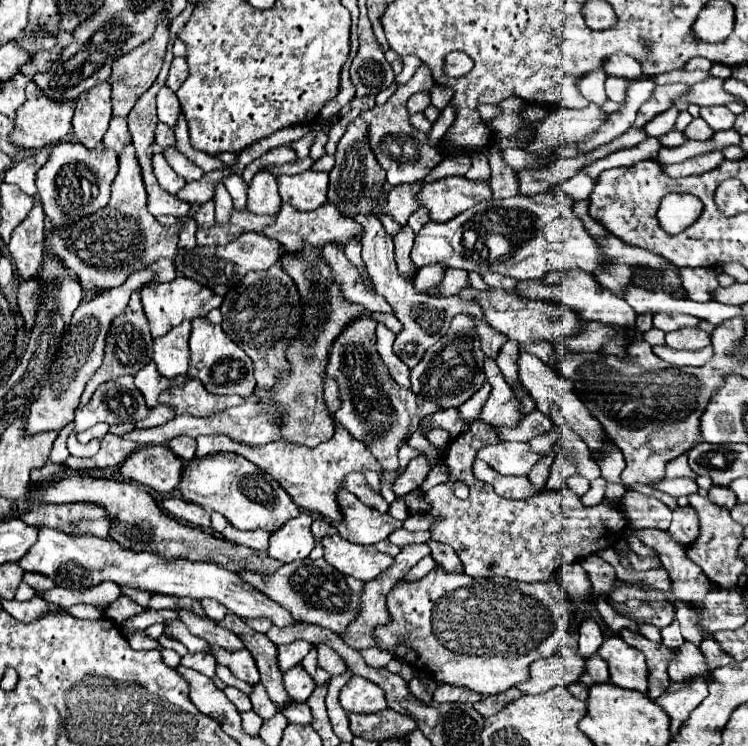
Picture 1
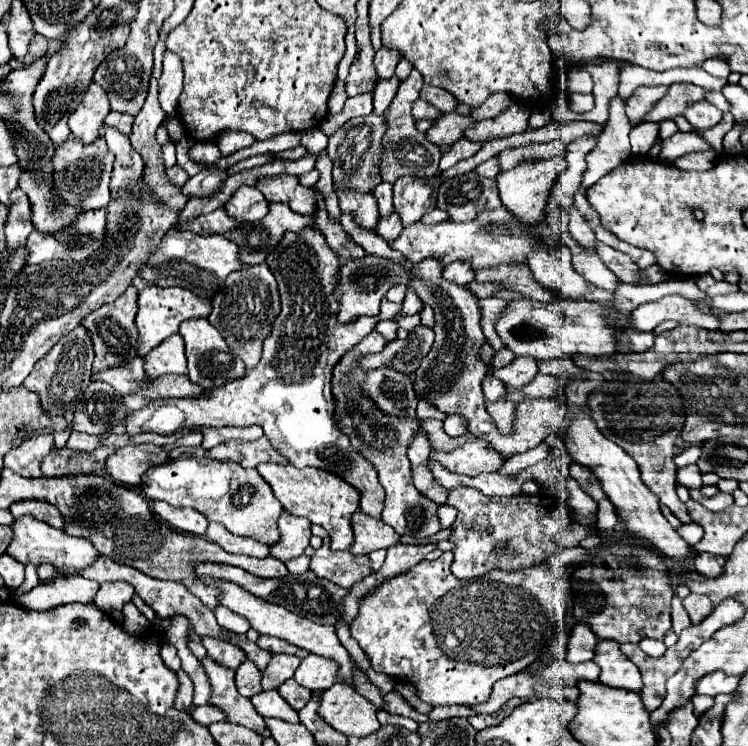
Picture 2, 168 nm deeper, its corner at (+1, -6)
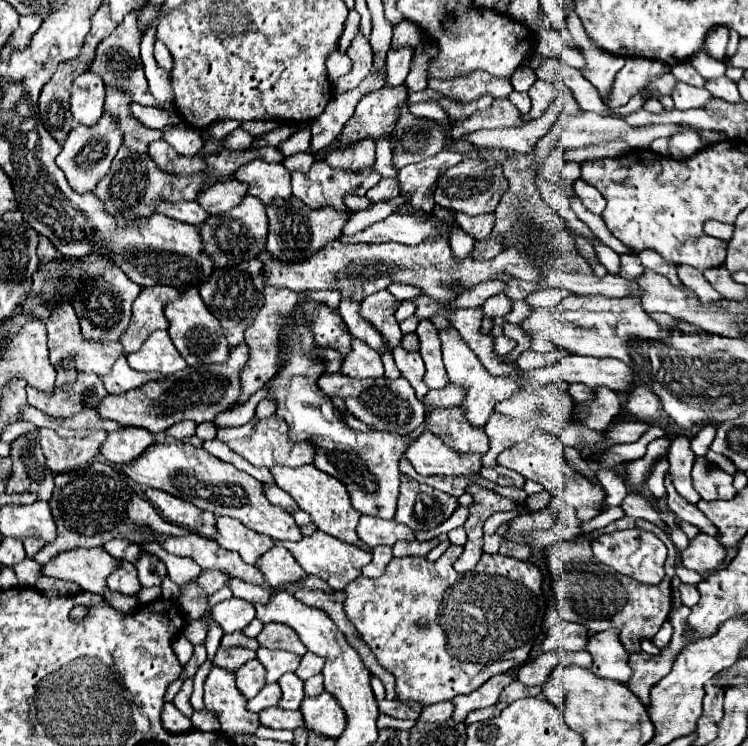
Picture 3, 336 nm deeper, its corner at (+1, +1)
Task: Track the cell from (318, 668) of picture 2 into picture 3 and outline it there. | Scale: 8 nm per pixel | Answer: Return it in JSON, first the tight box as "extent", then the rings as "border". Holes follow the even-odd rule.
{"extent":[296,651,326,681],"border":[[[308,651],[308,653],[302,657],[302,661],[300,661],[298,669],[296,669],[296,675],[298,675],[302,681],[310,679],[310,677],[314,677],[314,675],[318,675],[318,673],[322,671],[324,661],[326,661],[324,657],[318,657],[318,655],[314,655],[314,653]]]}

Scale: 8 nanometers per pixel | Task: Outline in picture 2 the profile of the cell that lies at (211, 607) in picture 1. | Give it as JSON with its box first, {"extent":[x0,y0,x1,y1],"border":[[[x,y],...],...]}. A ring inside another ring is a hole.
{"extent":[214,606,250,634],"border":[[[220,606],[220,608],[216,608],[216,612],[214,612],[214,614],[216,614],[218,624],[220,624],[224,630],[228,630],[228,632],[234,632],[234,634],[244,634],[244,632],[248,632],[248,628],[250,628],[248,620],[246,620],[244,616],[240,616],[240,614],[232,612],[230,608]]]}

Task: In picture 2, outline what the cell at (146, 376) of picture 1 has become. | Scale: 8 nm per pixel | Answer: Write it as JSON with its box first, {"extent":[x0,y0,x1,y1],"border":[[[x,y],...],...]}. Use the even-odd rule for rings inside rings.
{"extent":[94,356,146,394],"border":[[[136,356],[124,366],[114,366],[114,368],[106,368],[106,370],[98,372],[98,376],[94,380],[114,386],[120,394],[134,392],[134,388],[138,388],[138,384],[142,384],[142,380],[146,380],[142,364],[144,364],[144,360]]]}

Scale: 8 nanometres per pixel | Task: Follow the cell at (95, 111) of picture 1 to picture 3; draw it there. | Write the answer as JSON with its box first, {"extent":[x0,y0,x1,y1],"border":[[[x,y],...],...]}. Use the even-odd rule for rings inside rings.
{"extent":[70,71,104,125],"border":[[[92,71],[82,73],[72,87],[70,111],[72,117],[82,125],[96,125],[102,117],[104,107],[104,83]]]}

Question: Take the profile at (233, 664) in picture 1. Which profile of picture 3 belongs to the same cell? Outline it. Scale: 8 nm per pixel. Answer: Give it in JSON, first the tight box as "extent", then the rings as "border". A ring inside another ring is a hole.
{"extent":[236,659,266,699],"border":[[[256,659],[248,661],[246,665],[242,665],[236,671],[236,687],[248,699],[252,699],[264,685],[266,685],[266,681],[264,681],[264,667]]]}

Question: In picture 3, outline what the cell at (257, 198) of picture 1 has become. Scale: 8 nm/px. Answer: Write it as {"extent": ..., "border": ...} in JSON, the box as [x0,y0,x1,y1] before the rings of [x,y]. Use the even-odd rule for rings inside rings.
{"extent":[198,181,248,215],"border":[[[222,181],[216,183],[214,187],[210,187],[208,191],[202,193],[202,197],[198,195],[198,203],[210,213],[210,215],[220,215],[230,211],[234,205],[242,203],[242,197],[248,195],[248,185],[244,185],[242,181]]]}

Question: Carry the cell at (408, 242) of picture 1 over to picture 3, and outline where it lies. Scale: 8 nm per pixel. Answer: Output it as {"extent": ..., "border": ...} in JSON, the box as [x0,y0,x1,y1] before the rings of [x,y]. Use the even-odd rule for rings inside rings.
{"extent":[366,179,400,203],"border":[[[382,179],[376,187],[370,189],[370,193],[366,193],[366,197],[372,201],[372,203],[378,203],[378,201],[390,201],[394,197],[400,195],[400,187],[398,187],[398,181],[396,179]]]}

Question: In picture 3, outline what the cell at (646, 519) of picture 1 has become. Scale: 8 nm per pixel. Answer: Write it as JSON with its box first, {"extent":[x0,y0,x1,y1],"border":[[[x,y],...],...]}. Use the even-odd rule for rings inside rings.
{"extent":[682,533,726,573],"border":[[[700,533],[696,541],[690,541],[690,547],[682,553],[682,565],[692,571],[706,573],[718,569],[724,557],[726,549],[714,537]]]}

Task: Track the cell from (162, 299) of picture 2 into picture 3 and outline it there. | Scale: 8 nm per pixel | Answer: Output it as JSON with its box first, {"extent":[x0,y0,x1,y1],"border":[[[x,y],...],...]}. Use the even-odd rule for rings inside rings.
{"extent":[120,285,182,353],"border":[[[166,285],[144,287],[140,291],[138,299],[132,305],[130,327],[120,337],[120,343],[124,345],[126,353],[138,351],[142,343],[150,337],[150,333],[154,333],[156,329],[168,329],[164,307],[178,297],[182,297],[182,291]]]}

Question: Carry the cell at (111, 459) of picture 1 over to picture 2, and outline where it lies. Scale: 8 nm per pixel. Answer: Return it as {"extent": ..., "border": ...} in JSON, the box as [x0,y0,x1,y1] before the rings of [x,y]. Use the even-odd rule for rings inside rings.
{"extent":[42,446,114,478],"border":[[[52,446],[50,454],[42,458],[42,476],[52,478],[52,476],[76,476],[76,474],[100,474],[104,472],[104,462],[106,456],[114,452],[114,446],[100,446],[92,452],[72,452],[68,448],[56,448]]]}

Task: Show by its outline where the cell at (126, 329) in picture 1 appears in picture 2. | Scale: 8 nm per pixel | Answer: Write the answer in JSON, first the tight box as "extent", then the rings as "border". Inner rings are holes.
{"extent":[80,286,138,372],"border":[[[128,286],[128,290],[124,294],[120,294],[116,298],[116,302],[112,304],[104,304],[98,310],[90,312],[80,324],[86,328],[86,332],[92,338],[94,344],[94,362],[92,362],[92,372],[100,372],[102,368],[110,368],[110,366],[118,366],[118,364],[126,364],[126,360],[134,358],[134,348],[136,348],[136,340],[138,340],[138,330],[134,324],[134,316],[136,316],[136,300],[138,300],[138,290],[134,286]]]}

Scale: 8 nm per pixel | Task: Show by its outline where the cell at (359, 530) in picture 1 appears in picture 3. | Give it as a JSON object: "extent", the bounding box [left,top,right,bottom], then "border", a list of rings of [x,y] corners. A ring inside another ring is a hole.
{"extent":[356,515,414,547],"border":[[[362,515],[360,523],[356,527],[358,537],[368,545],[368,547],[376,547],[376,545],[394,545],[396,541],[404,539],[404,541],[414,541],[414,533],[412,529],[408,529],[406,525],[390,519],[380,519],[380,517],[370,517],[370,515]]]}

